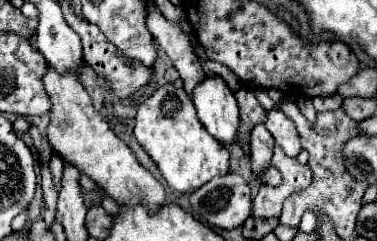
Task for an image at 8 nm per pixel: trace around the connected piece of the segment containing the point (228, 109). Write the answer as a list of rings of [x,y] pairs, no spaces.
[[[207,76],[195,86],[191,100],[207,132],[221,144],[231,144],[239,128],[239,108],[225,80],[221,76]]]

